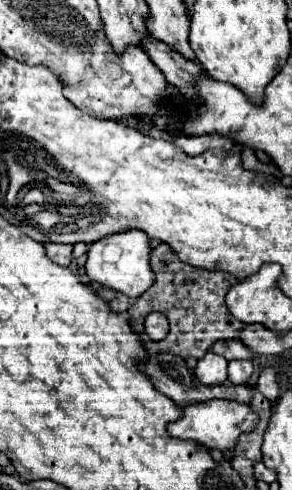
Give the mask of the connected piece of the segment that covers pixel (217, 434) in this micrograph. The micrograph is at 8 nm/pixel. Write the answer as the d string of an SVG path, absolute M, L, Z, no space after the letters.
M207 401L197 405L183 407L183 417L177 423L171 423L167 429L171 437L175 439L193 439L207 449L217 451L231 451L239 439L241 433L251 433L255 425L259 423L259 417L253 413L249 405L235 403L235 401Z

